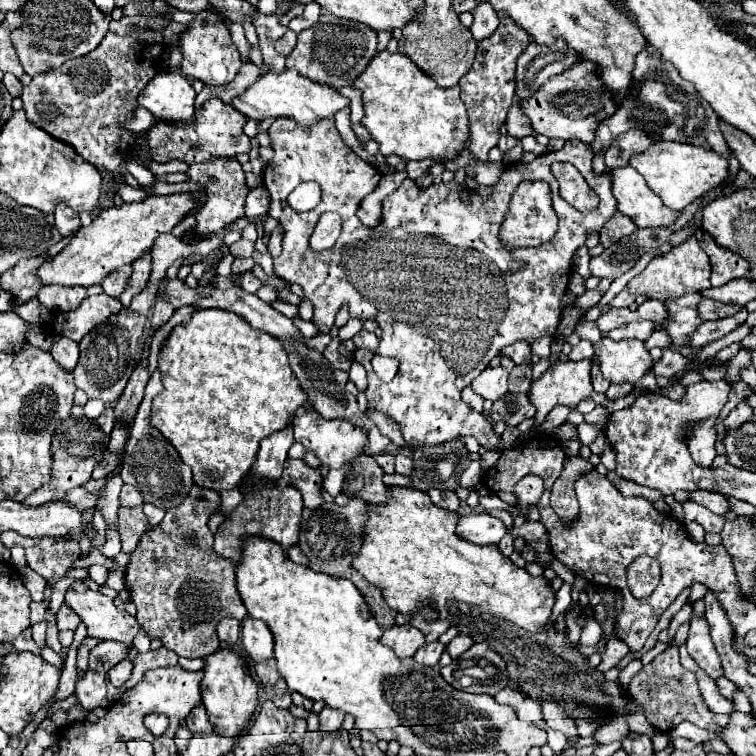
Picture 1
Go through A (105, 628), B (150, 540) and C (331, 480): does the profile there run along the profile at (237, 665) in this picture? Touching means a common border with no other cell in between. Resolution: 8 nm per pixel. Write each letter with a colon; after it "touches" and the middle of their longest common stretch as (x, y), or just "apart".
A: apart
B: touches (211, 652)
C: apart

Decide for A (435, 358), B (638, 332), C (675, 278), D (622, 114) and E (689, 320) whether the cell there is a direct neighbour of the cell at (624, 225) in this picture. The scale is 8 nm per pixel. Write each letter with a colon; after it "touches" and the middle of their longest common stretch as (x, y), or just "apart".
A: touches (608, 220)
B: apart
C: apart
D: apart
E: apart

